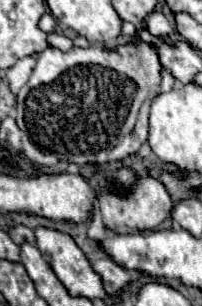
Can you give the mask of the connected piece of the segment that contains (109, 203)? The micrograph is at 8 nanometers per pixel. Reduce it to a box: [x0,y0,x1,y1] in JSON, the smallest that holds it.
[97,169,173,231]

